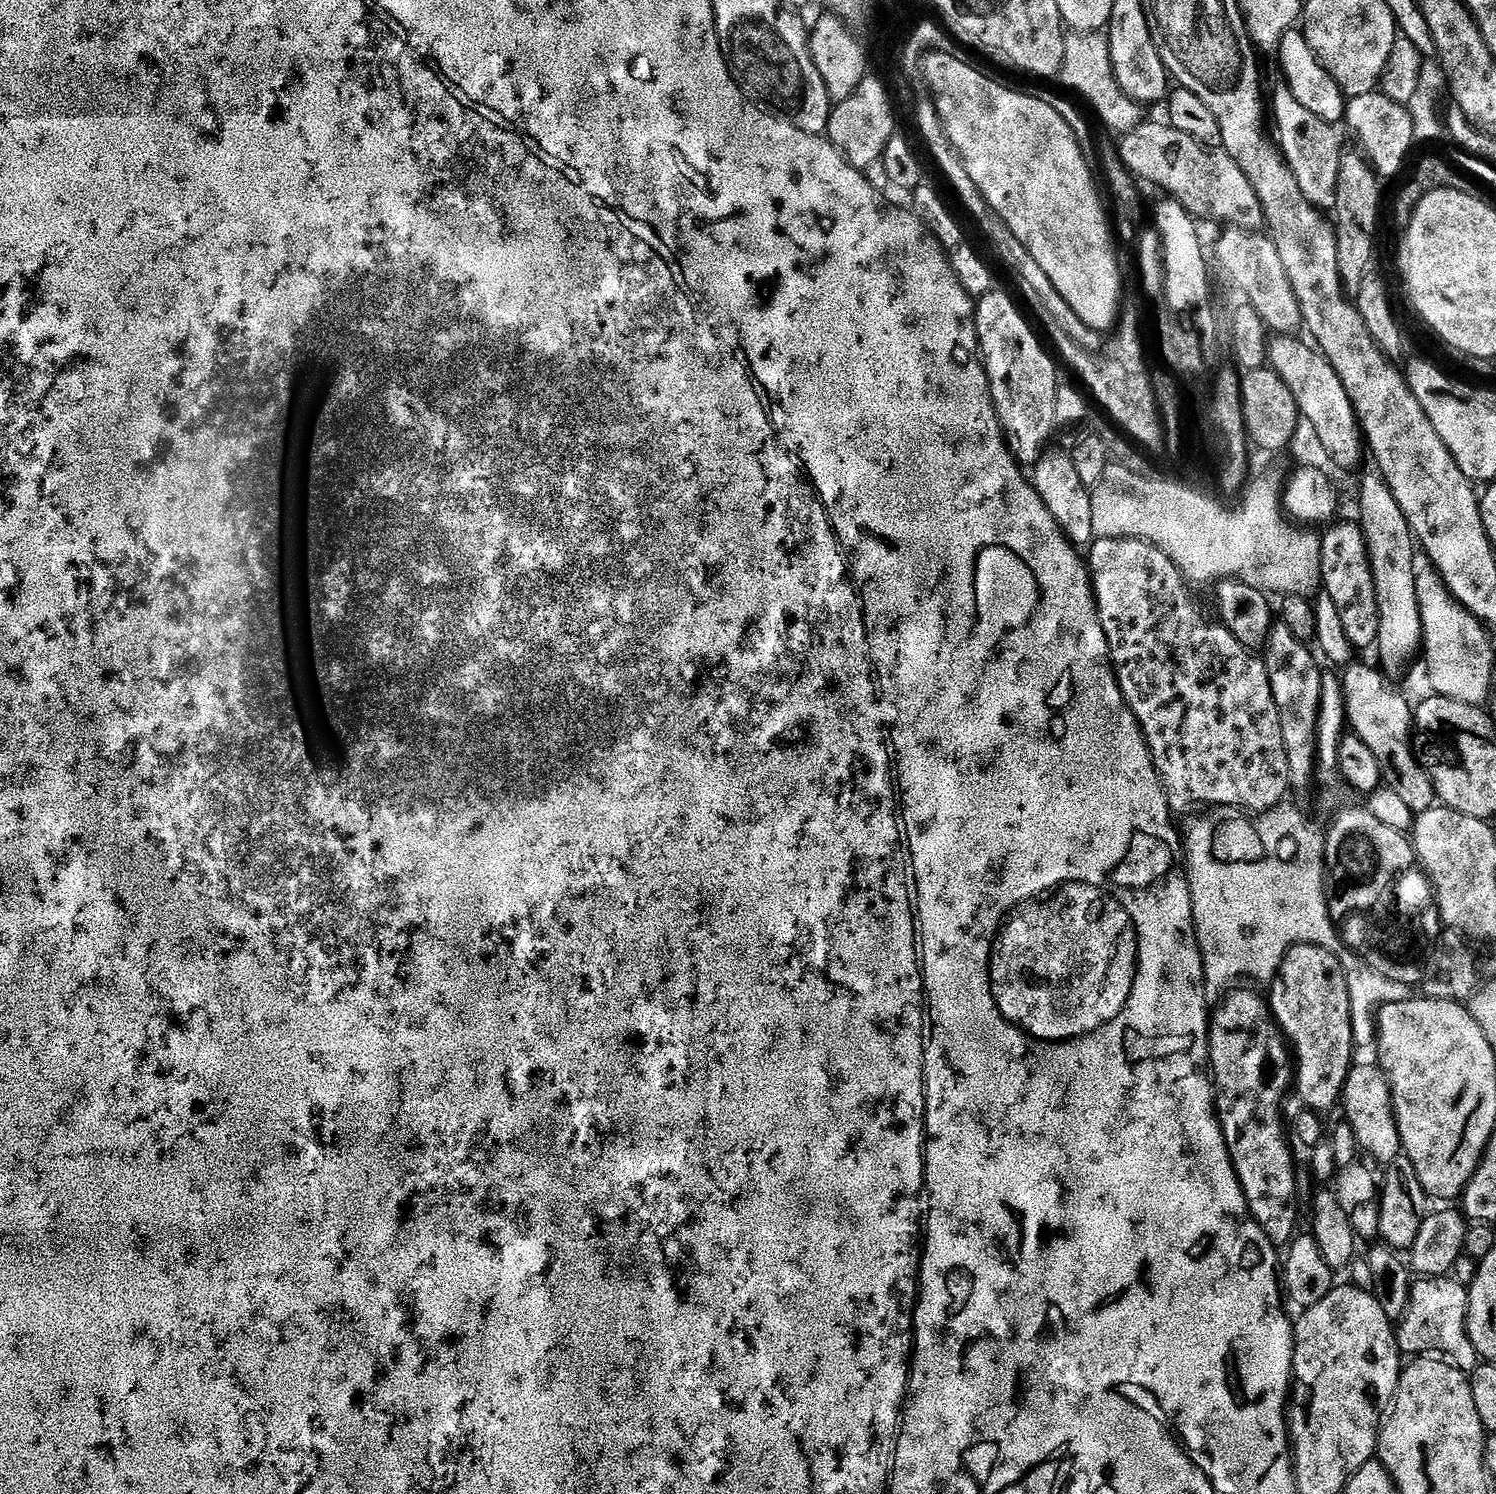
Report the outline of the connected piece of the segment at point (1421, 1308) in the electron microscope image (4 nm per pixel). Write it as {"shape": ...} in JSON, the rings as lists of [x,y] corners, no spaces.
{"shape":[[[1447,1275],[1423,1277],[1416,1281],[1409,1289],[1408,1303],[1394,1330],[1397,1349],[1409,1356],[1439,1354],[1452,1369],[1465,1376],[1471,1375],[1479,1367],[1480,1359],[1467,1332],[1469,1289]]]}

